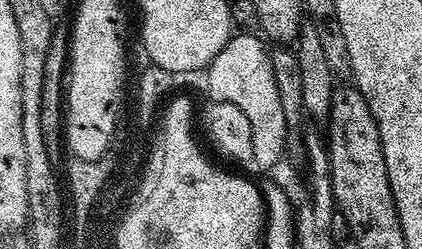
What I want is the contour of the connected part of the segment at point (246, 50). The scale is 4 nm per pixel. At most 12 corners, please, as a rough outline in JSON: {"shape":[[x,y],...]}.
{"shape":[[235,34],[207,69],[209,100],[251,122],[252,167],[273,168],[283,116],[270,49]]}

